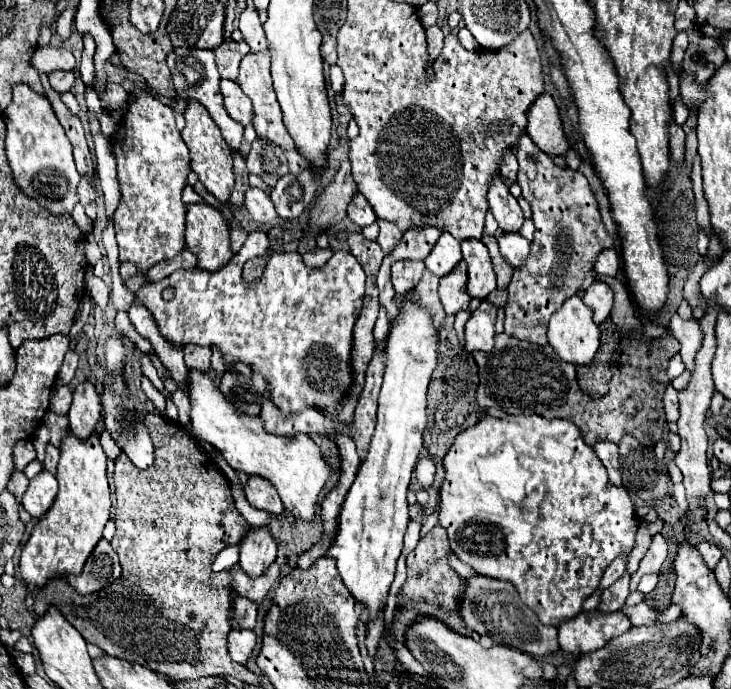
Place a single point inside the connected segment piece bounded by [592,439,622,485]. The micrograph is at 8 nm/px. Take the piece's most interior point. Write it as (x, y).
(607, 452)

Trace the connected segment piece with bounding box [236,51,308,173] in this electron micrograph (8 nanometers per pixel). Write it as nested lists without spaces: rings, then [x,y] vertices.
[[[262,51],[262,53],[248,53],[242,63],[240,63],[240,71],[238,71],[238,77],[236,77],[236,83],[240,85],[240,89],[250,97],[252,101],[252,125],[258,133],[258,137],[262,139],[268,139],[276,145],[280,145],[286,153],[286,159],[288,159],[288,165],[290,165],[290,171],[292,173],[300,173],[308,167],[308,163],[304,163],[304,157],[296,151],[294,143],[292,143],[292,137],[288,135],[284,123],[282,123],[282,115],[280,115],[280,105],[276,103],[276,93],[272,91],[272,77],[270,77],[270,71],[268,71],[268,63],[270,63],[270,55],[268,51]]]

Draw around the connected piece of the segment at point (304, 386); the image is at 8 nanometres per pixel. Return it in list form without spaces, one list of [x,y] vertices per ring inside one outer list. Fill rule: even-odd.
[[[254,231],[248,235],[240,253],[236,253],[226,267],[220,271],[208,273],[199,269],[177,270],[158,281],[146,283],[136,297],[152,311],[160,331],[174,345],[196,343],[218,347],[224,355],[224,363],[242,361],[250,369],[262,373],[266,383],[270,385],[274,405],[280,411],[294,413],[308,407],[330,407],[336,405],[352,385],[350,371],[350,351],[352,351],[352,327],[356,323],[356,315],[360,315],[362,297],[364,297],[364,269],[358,259],[350,253],[336,251],[332,259],[322,269],[310,269],[304,265],[302,257],[296,253],[280,253],[272,255],[266,263],[264,273],[258,281],[244,281],[244,265],[248,259],[262,257],[270,251],[268,235],[262,231]],[[166,287],[174,289],[174,297],[170,301],[162,299],[162,291]]]

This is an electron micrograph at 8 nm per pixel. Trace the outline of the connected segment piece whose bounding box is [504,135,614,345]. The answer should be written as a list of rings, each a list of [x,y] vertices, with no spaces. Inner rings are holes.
[[[528,135],[520,137],[520,143],[516,145],[516,157],[520,163],[518,169],[518,185],[522,187],[522,197],[530,203],[532,207],[532,221],[536,225],[534,241],[530,247],[528,259],[514,269],[512,281],[508,285],[508,303],[504,307],[506,311],[506,333],[518,339],[526,339],[532,343],[548,343],[546,331],[548,331],[548,319],[554,311],[562,307],[562,303],[576,295],[582,289],[584,275],[592,269],[592,261],[602,249],[614,247],[614,239],[606,233],[604,223],[600,219],[600,211],[596,205],[596,199],[590,191],[590,185],[586,177],[580,171],[572,171],[568,167],[556,167],[552,159],[540,151]]]

